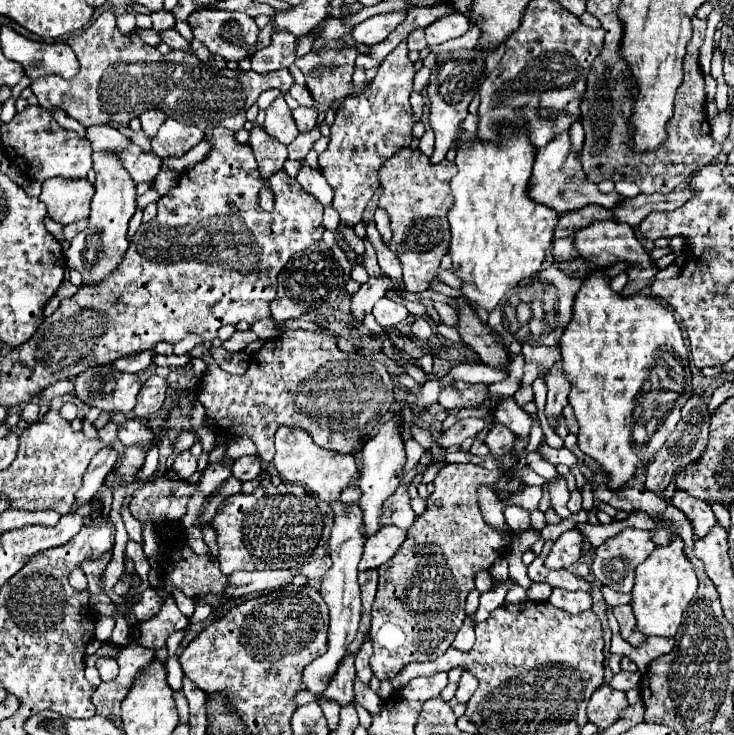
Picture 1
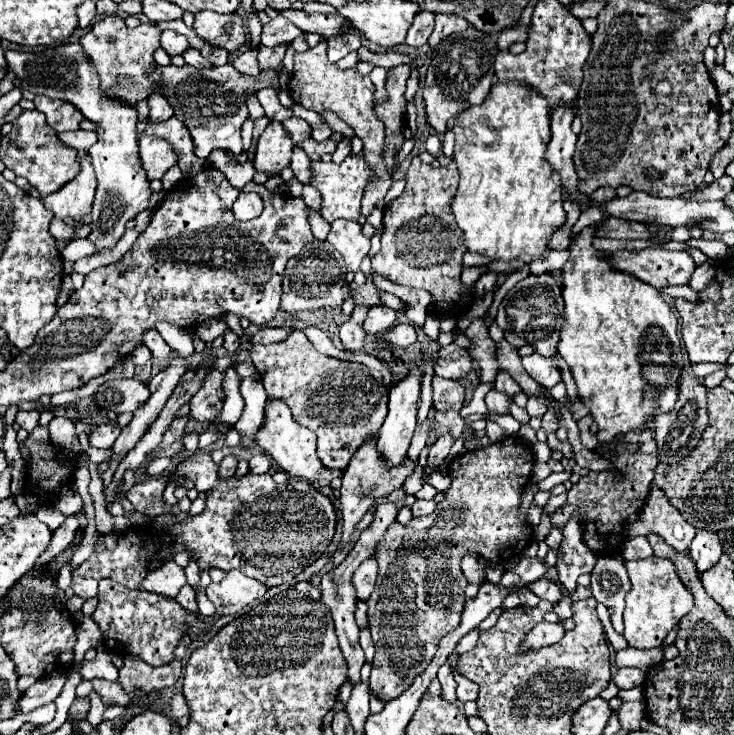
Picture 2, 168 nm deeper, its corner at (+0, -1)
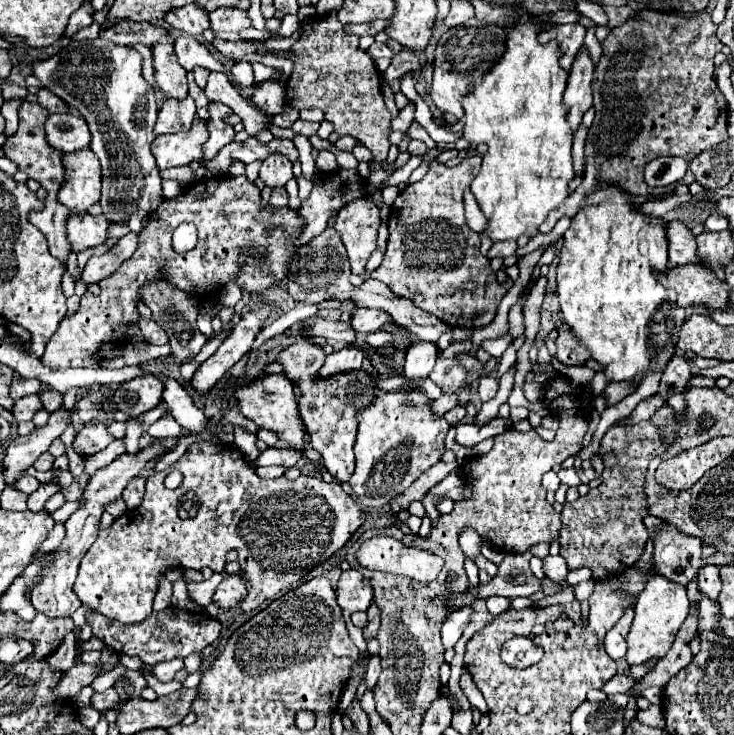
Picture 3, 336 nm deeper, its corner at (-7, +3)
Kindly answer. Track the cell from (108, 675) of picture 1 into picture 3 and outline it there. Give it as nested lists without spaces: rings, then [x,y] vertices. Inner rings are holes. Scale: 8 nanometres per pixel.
[[[109,687],[107,691],[95,693],[95,695],[91,697],[91,707],[95,707],[97,711],[105,711],[105,709],[111,709],[111,707],[119,705],[119,701],[121,701],[121,697],[119,697],[119,693],[115,691],[115,687]]]

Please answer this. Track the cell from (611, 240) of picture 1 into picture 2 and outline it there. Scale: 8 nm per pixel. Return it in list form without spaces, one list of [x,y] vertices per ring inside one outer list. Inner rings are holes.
[[[648,247],[638,253],[616,251],[612,255],[612,265],[656,289],[690,285],[690,277],[696,269],[694,259],[686,251],[664,251],[658,247]]]

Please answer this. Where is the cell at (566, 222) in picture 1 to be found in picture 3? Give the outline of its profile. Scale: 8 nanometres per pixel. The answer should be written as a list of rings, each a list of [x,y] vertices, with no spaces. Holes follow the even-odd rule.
[[[681,221],[667,223],[667,241],[669,241],[669,263],[673,265],[683,265],[687,261],[697,263],[695,237]]]

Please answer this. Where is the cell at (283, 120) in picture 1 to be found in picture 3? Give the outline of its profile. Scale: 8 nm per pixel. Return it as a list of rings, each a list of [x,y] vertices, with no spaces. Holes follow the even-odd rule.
[[[271,153],[263,161],[259,177],[269,187],[283,187],[293,177],[293,163],[283,153]]]

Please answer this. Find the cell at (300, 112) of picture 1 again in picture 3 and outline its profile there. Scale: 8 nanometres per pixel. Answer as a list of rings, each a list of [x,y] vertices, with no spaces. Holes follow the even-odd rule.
[[[297,119],[295,123],[293,123],[293,127],[291,127],[295,133],[301,133],[301,135],[305,135],[305,137],[311,137],[311,135],[315,135],[317,133],[317,129],[319,129],[319,123],[311,123],[311,121],[303,121],[303,119]]]

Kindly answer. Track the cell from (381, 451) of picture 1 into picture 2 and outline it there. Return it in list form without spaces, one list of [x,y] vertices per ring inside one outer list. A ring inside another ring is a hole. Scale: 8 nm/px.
[[[414,365],[404,379],[400,379],[388,395],[388,415],[384,419],[384,425],[380,427],[378,433],[378,449],[386,457],[388,467],[396,467],[406,459],[406,451],[410,447],[410,439],[416,427],[416,413],[418,413],[418,399],[420,399],[420,379],[422,379],[422,369]]]

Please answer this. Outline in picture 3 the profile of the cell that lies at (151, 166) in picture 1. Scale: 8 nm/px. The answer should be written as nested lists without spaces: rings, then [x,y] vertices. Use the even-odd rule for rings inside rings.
[[[195,119],[195,125],[187,133],[175,133],[175,135],[159,135],[155,137],[151,151],[157,159],[157,167],[169,169],[179,165],[189,165],[191,161],[203,159],[201,145],[207,139],[205,125]]]

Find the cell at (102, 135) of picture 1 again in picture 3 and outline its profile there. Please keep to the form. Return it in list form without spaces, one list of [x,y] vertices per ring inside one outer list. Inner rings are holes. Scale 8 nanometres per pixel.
[[[71,113],[49,115],[45,131],[47,131],[47,141],[55,149],[61,149],[63,153],[85,149],[91,143],[89,125],[81,117],[75,117]]]

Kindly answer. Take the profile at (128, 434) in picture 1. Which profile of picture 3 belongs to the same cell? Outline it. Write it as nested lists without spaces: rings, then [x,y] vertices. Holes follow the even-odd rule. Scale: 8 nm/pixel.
[[[87,423],[79,429],[77,437],[75,437],[75,451],[79,455],[93,455],[101,449],[105,449],[109,443],[113,443],[115,437],[109,433],[107,425],[103,423]]]

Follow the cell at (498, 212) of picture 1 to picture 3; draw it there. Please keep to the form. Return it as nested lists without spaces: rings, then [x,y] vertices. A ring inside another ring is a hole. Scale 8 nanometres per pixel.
[[[539,19],[519,21],[515,29],[507,29],[507,53],[483,81],[463,97],[465,125],[463,139],[469,143],[487,143],[487,155],[483,157],[481,171],[471,183],[471,193],[477,199],[479,209],[487,217],[487,227],[481,231],[493,243],[497,241],[517,241],[521,235],[535,237],[547,215],[557,209],[569,197],[569,181],[575,177],[571,165],[571,145],[573,135],[565,121],[563,109],[563,89],[567,83],[567,73],[559,67],[559,47],[541,45],[537,41]]]

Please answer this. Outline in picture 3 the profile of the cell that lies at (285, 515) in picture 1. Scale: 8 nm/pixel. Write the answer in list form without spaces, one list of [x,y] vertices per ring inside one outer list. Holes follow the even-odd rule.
[[[193,443],[185,455],[173,463],[169,469],[161,473],[153,473],[147,479],[145,499],[139,509],[133,513],[125,513],[113,521],[113,525],[99,533],[91,549],[85,553],[79,565],[79,575],[73,585],[73,591],[81,599],[81,603],[89,605],[93,611],[103,613],[111,619],[119,619],[121,623],[139,623],[143,621],[153,609],[153,597],[157,593],[157,581],[161,573],[167,573],[171,567],[183,569],[203,569],[209,567],[211,571],[223,571],[225,567],[225,553],[229,549],[239,551],[239,565],[241,573],[247,577],[249,593],[239,605],[245,613],[261,607],[263,603],[279,597],[281,593],[289,591],[305,577],[313,567],[327,561],[335,551],[339,551],[349,537],[359,529],[363,523],[363,509],[347,495],[339,483],[325,483],[323,479],[301,475],[297,481],[289,481],[287,477],[277,479],[263,479],[255,473],[253,467],[245,461],[245,457],[237,451],[235,445],[227,443]],[[179,469],[183,473],[183,483],[177,489],[167,489],[163,479],[173,471]],[[193,489],[201,501],[201,509],[197,517],[181,519],[177,515],[179,499]]]

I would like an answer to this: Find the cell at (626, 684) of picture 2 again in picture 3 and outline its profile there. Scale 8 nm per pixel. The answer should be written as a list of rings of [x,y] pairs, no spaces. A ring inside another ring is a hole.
[[[615,675],[611,681],[605,683],[603,691],[607,695],[615,695],[615,693],[627,693],[631,687],[635,685],[635,679],[631,675]]]

